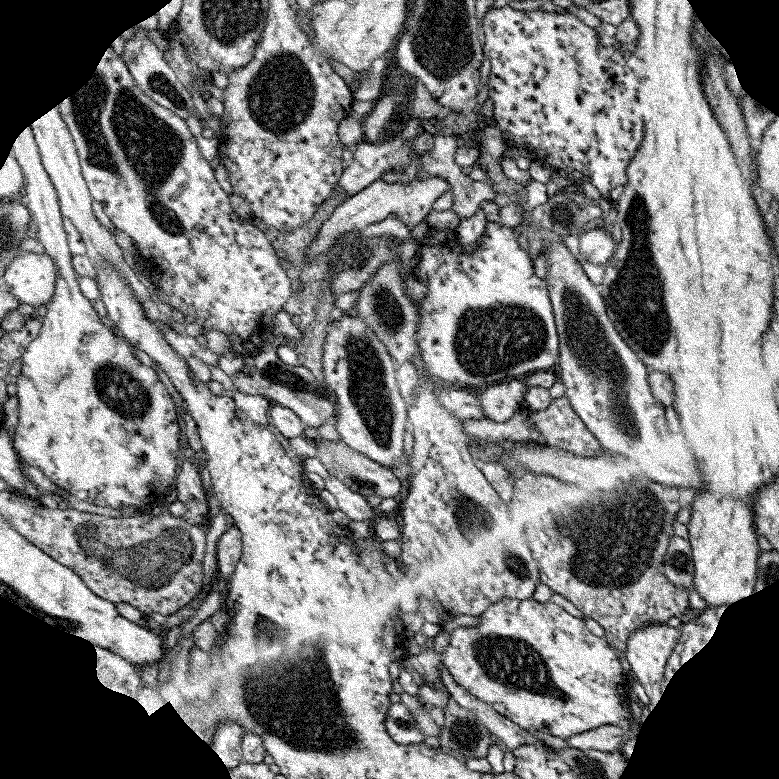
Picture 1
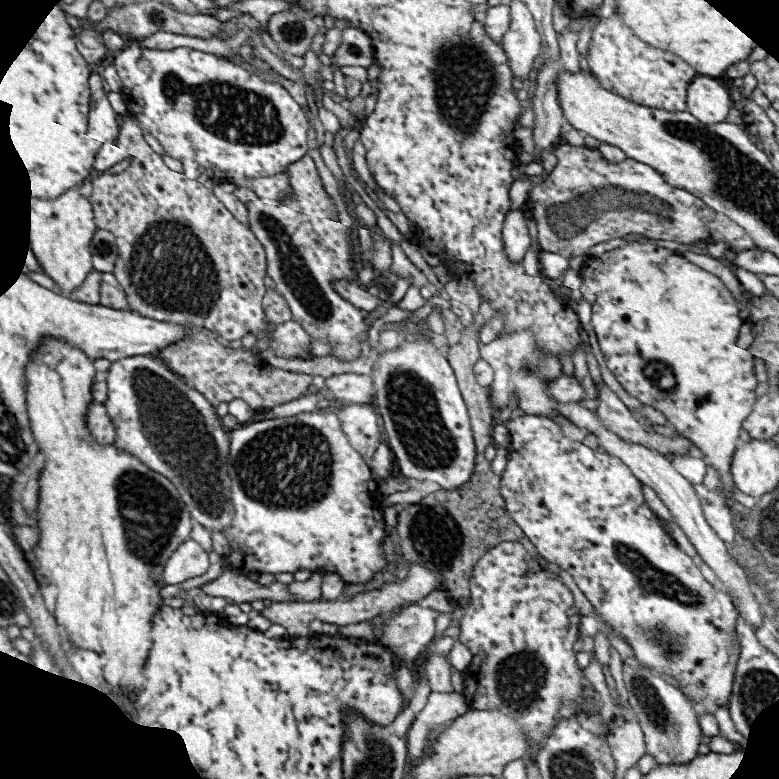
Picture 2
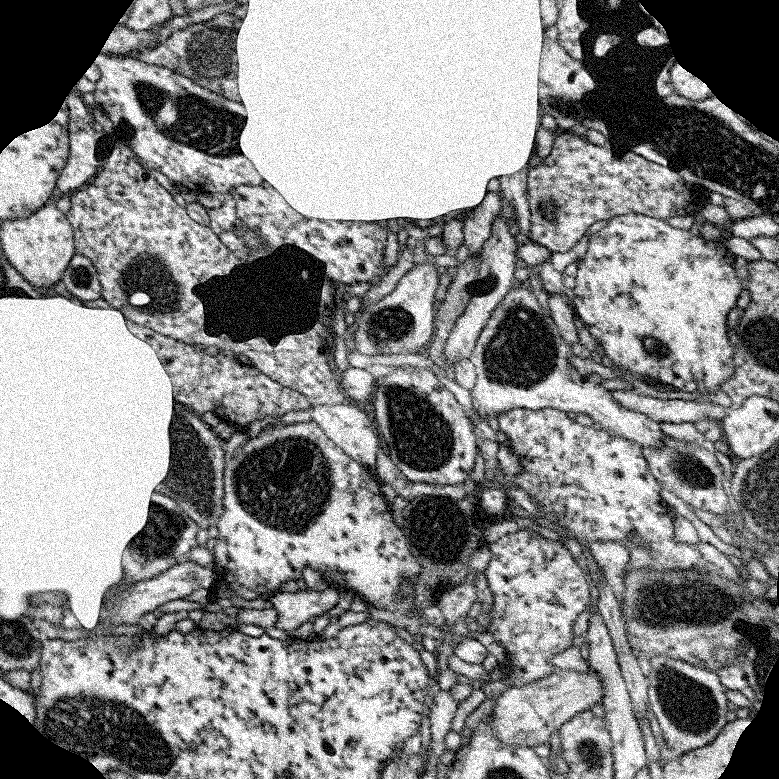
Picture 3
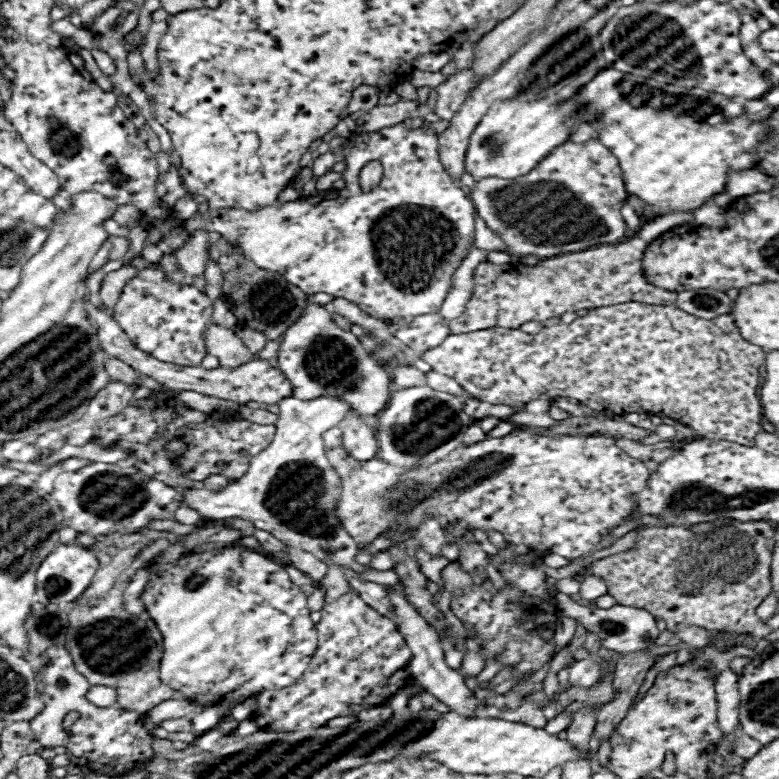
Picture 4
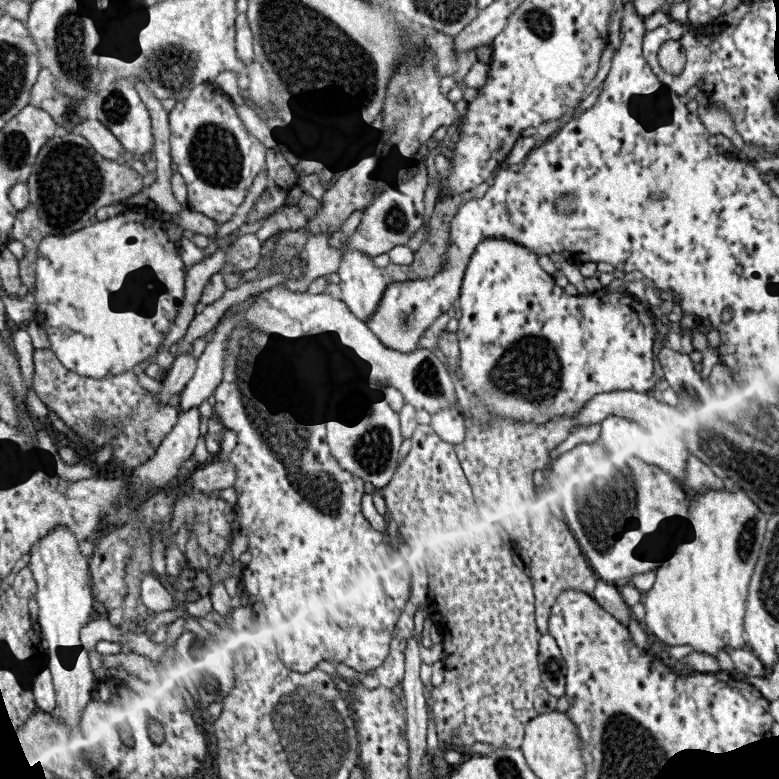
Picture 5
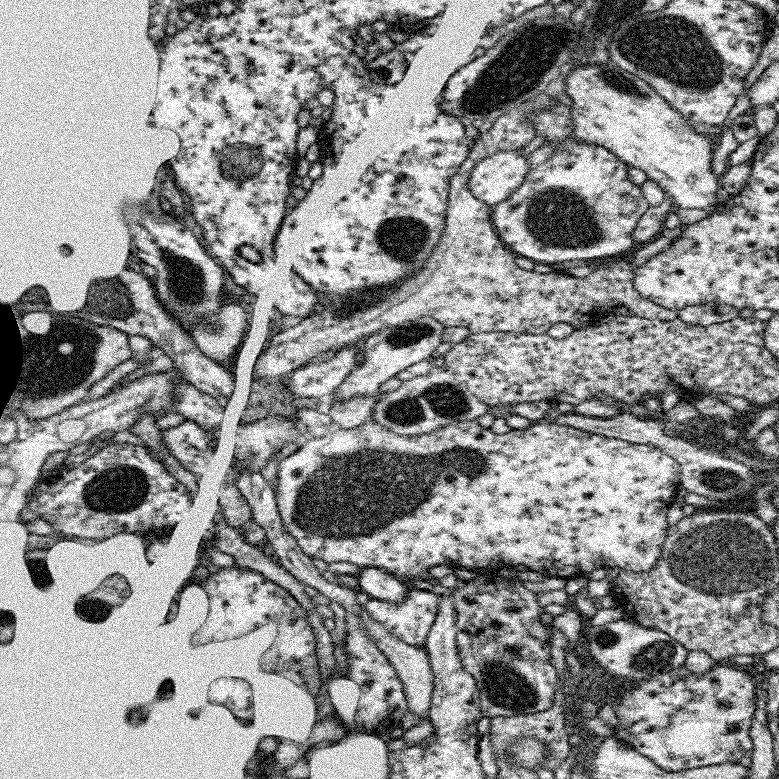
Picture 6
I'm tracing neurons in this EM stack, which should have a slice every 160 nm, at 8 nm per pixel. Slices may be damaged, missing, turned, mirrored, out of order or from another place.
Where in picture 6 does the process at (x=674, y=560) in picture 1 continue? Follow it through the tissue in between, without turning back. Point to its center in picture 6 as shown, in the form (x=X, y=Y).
(x=706, y=314)

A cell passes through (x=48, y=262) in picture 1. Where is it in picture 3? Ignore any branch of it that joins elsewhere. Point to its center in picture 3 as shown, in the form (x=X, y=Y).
(x=760, y=423)

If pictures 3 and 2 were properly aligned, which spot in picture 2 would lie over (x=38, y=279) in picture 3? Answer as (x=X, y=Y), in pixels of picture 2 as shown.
(x=58, y=252)

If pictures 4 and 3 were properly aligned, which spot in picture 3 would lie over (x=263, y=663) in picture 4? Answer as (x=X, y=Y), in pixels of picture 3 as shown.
(x=650, y=238)

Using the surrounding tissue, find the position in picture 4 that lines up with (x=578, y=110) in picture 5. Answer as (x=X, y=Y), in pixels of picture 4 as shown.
(x=157, y=134)

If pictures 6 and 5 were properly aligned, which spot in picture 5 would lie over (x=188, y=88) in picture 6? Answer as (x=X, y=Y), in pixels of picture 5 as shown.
(x=627, y=140)

